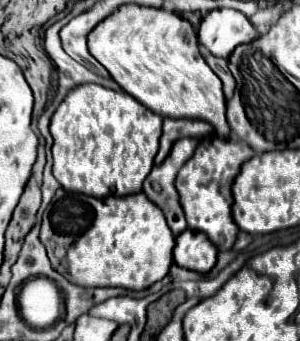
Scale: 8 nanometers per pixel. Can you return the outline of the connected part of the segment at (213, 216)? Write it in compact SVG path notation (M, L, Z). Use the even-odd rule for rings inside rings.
M206 136L200 140L192 158L176 174L176 190L180 194L180 204L186 216L186 224L192 230L204 232L218 250L230 250L236 240L238 226L232 220L232 180L238 174L242 162L252 158L254 150L242 140L222 140L218 136ZM226 184L228 184L228 204L226 204Z

